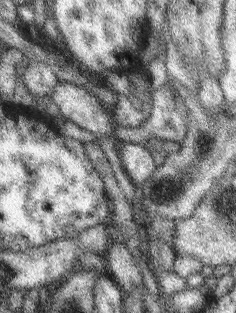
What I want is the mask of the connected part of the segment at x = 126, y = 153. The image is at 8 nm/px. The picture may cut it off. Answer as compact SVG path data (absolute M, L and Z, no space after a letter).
M119 143L118 160L120 160L124 174L137 186L148 180L152 176L152 172L156 170L150 147L141 143Z

